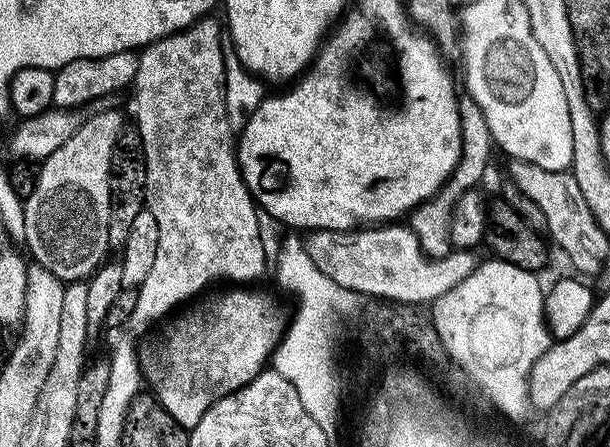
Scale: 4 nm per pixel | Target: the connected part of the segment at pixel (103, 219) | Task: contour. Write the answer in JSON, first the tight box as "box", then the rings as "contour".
{"box":[22,111,122,281],"contour":[[[98,111],[91,119],[84,120],[79,127],[77,124],[71,130],[70,136],[48,158],[41,160],[39,167],[42,168],[34,175],[32,193],[25,196],[26,208],[22,211],[22,235],[26,238],[27,247],[25,250],[28,255],[30,250],[29,258],[37,266],[50,271],[61,281],[85,280],[103,262],[102,254],[105,253],[112,234],[110,212],[106,209],[90,211],[90,207],[97,203],[109,204],[112,164],[116,159],[114,146],[118,143],[118,134],[121,131],[122,115],[118,111]]]}

